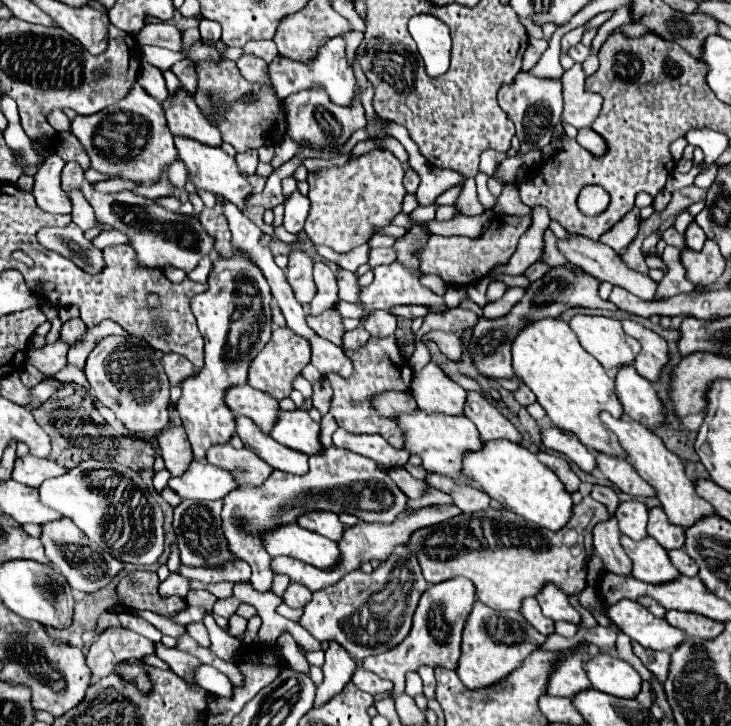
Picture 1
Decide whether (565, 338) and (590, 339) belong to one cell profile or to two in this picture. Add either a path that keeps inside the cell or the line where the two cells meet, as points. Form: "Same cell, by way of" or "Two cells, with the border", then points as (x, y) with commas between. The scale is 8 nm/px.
Two cells, with the border (569, 323), (573, 333), (579, 338), (579, 343), (608, 372), (614, 373)

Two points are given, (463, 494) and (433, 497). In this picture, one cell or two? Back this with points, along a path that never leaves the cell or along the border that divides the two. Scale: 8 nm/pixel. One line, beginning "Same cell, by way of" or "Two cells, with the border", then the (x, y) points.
Two cells, with the border (428, 486), (434, 487), (435, 489), (448, 493), (452, 497), (453, 504)

